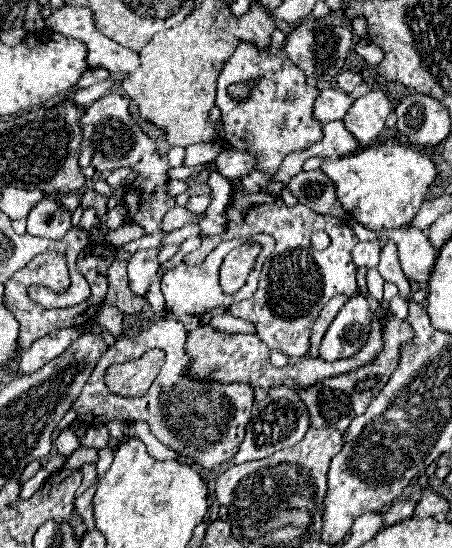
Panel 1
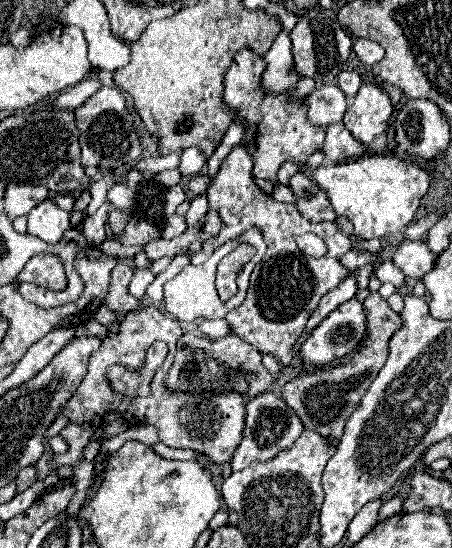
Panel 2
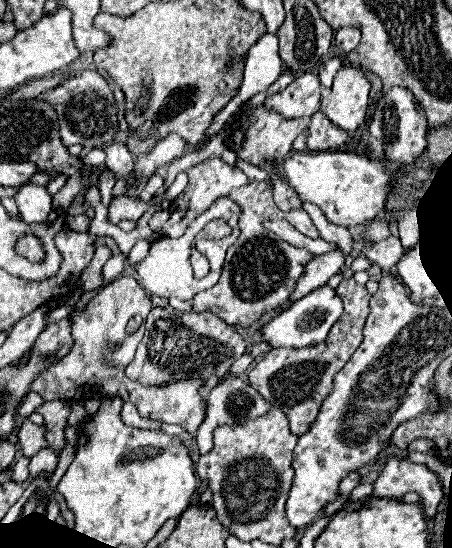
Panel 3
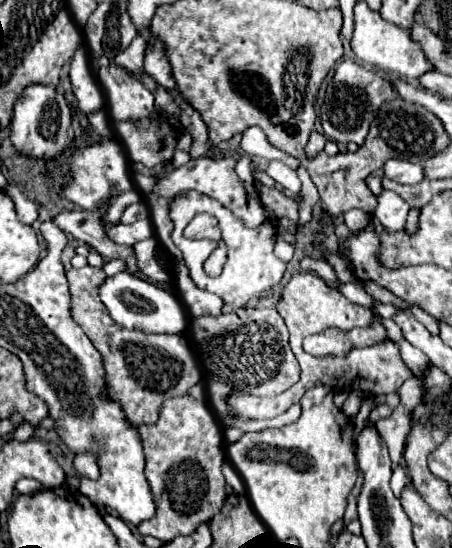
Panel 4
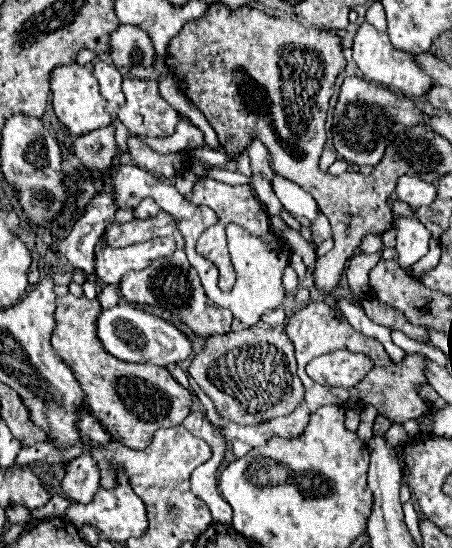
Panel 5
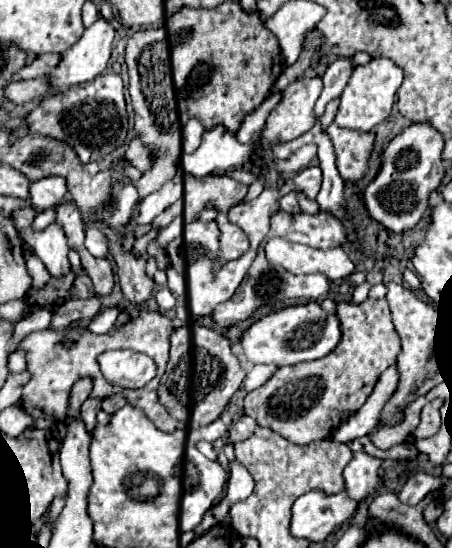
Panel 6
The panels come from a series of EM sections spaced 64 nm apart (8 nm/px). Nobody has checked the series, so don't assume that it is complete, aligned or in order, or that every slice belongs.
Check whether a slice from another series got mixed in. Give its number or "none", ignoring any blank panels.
none

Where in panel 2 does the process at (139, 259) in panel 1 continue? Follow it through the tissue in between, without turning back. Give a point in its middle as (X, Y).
(142, 278)

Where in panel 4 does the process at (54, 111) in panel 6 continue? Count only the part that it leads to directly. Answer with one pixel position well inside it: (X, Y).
(349, 103)

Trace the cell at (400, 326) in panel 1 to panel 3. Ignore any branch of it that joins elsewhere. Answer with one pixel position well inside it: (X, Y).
(296, 380)

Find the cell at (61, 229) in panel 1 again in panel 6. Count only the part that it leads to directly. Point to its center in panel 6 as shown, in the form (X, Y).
(51, 246)

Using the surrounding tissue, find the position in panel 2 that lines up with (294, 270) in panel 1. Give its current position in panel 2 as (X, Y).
(284, 274)

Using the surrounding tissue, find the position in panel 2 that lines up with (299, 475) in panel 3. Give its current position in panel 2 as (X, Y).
(328, 495)

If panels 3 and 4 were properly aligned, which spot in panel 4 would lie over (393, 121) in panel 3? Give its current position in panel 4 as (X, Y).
(46, 108)

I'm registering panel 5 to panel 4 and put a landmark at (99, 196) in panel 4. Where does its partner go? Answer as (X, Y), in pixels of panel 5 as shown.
(88, 219)

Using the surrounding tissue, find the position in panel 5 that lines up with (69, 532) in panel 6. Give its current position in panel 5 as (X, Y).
(392, 532)

